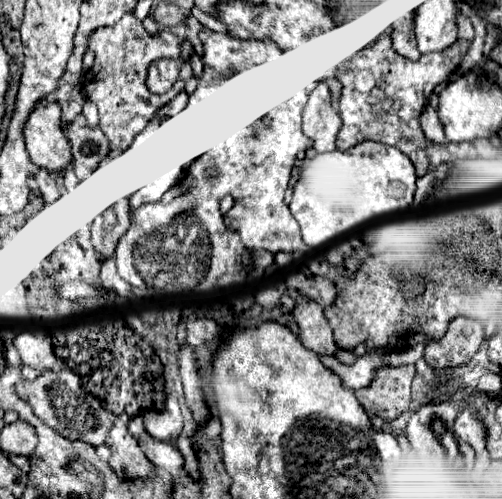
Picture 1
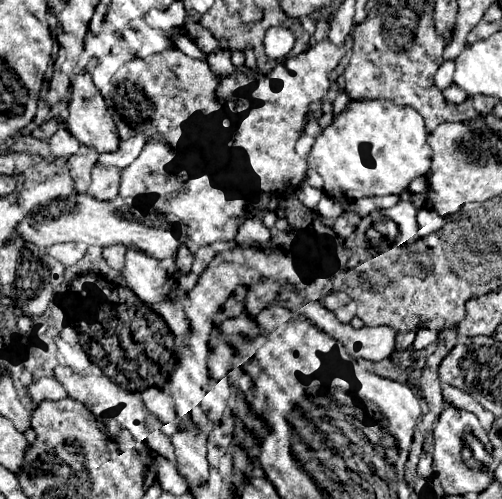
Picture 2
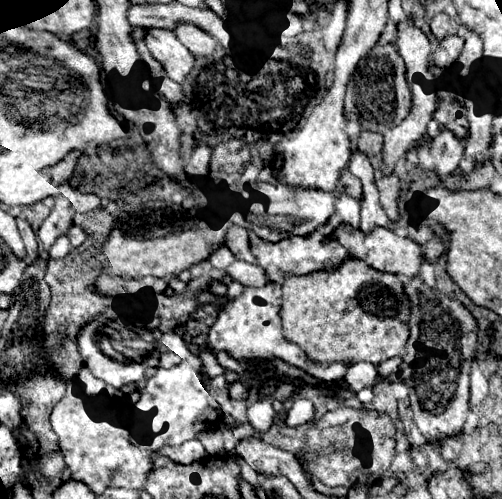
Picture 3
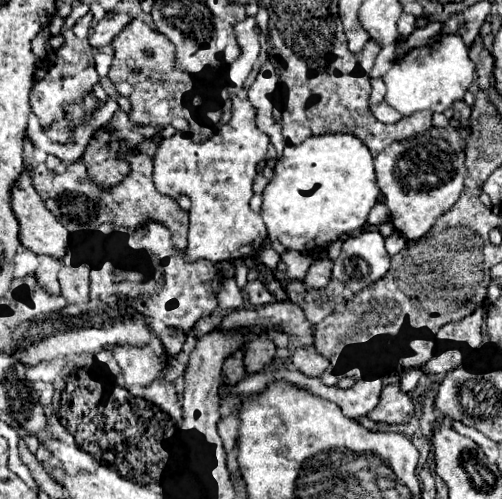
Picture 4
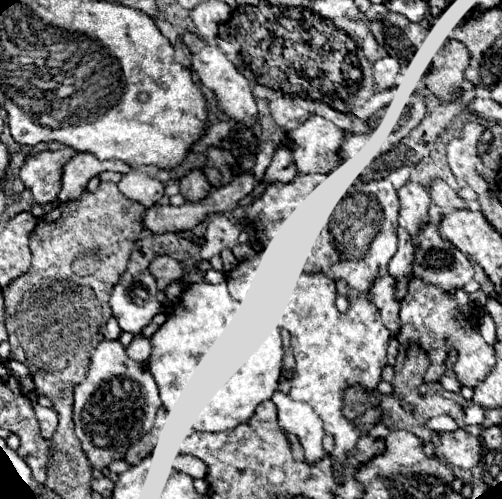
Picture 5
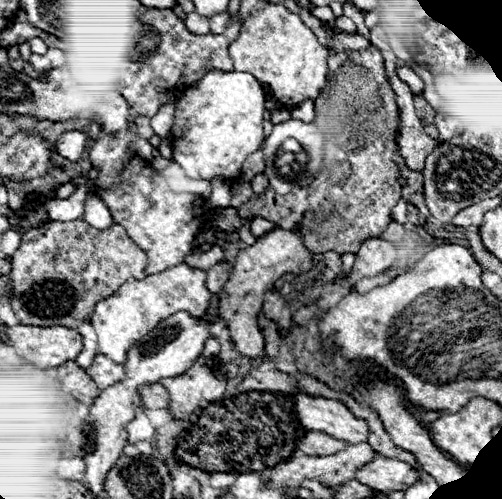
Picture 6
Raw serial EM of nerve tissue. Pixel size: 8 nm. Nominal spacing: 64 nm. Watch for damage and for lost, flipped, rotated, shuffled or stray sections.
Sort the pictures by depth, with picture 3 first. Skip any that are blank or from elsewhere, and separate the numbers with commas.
3, 6, 2, 4, 5, 1

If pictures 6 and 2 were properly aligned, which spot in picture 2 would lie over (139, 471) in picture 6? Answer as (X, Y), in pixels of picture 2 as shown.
(39, 272)

